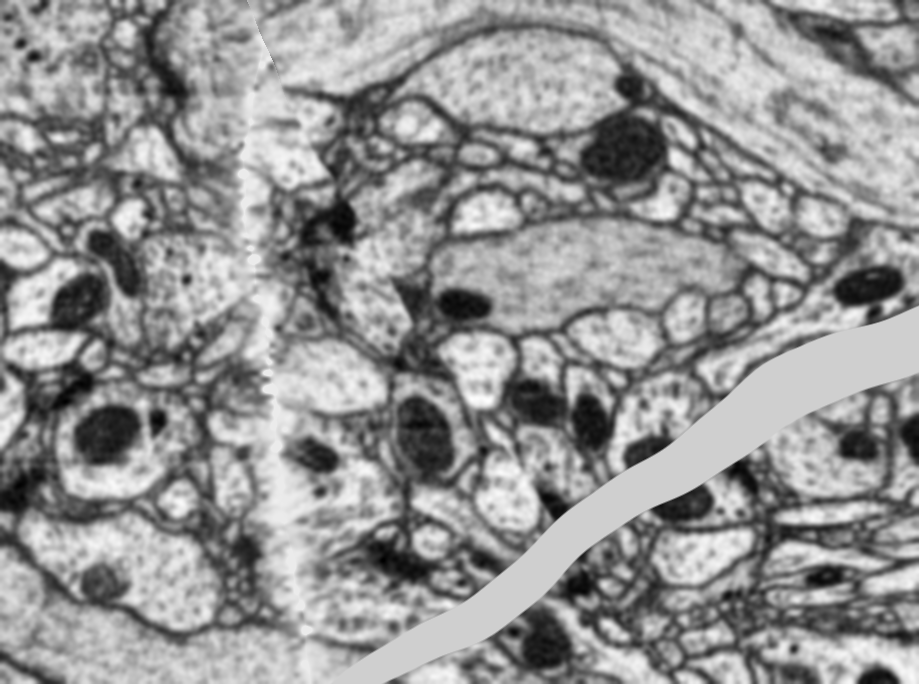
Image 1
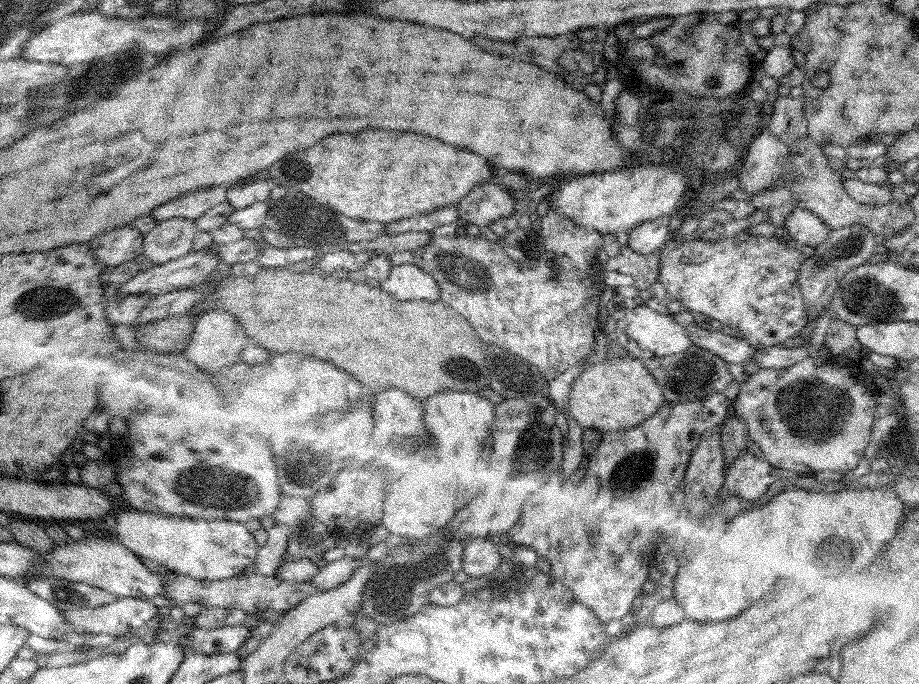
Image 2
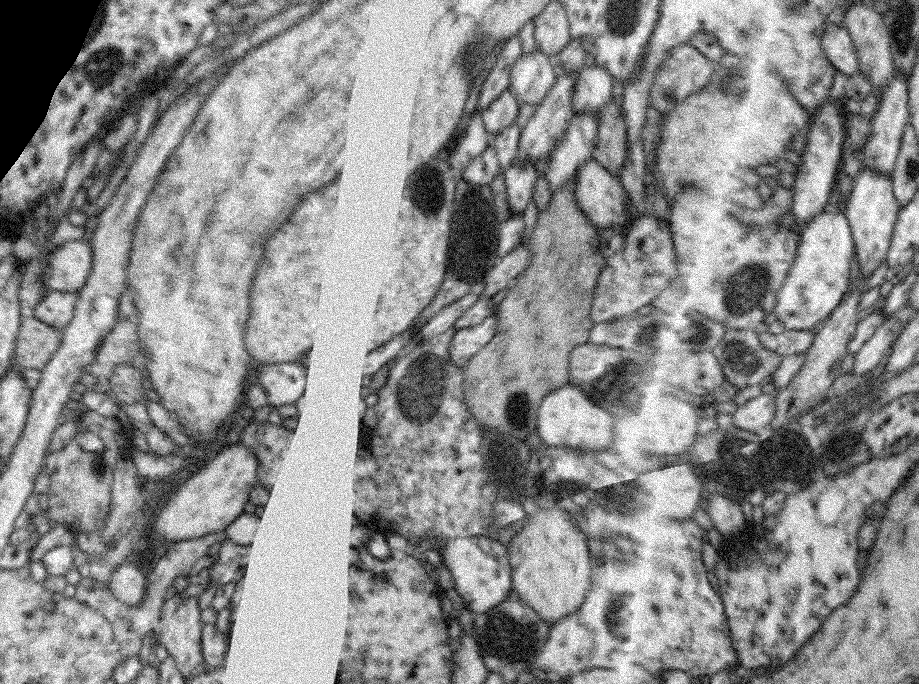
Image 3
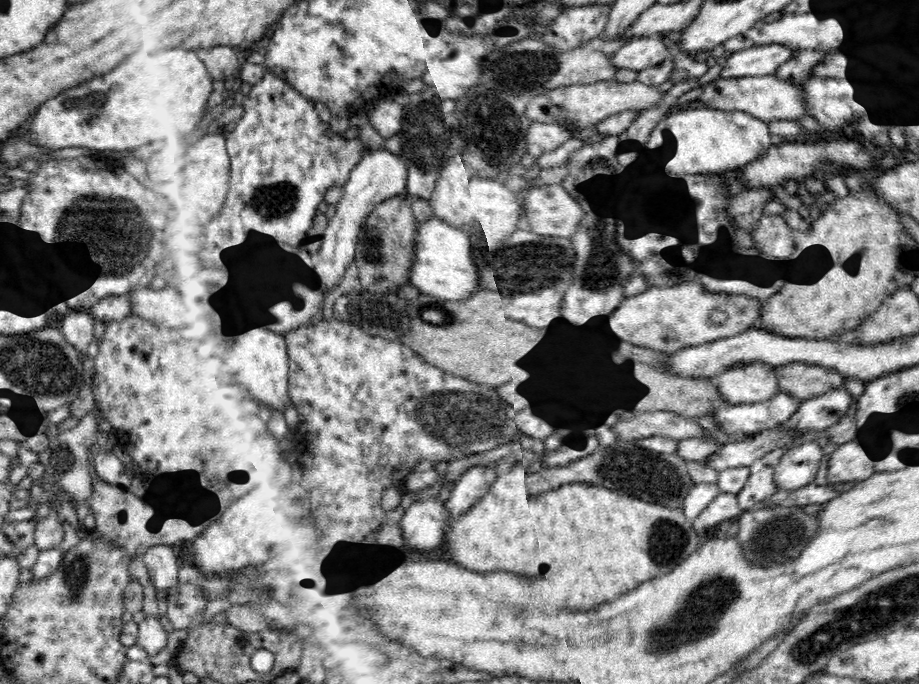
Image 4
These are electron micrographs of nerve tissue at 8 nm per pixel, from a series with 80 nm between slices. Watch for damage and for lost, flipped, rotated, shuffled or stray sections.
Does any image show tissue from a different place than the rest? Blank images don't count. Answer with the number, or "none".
none

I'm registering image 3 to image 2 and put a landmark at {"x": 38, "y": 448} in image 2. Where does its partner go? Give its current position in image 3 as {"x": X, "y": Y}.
{"x": 769, "y": 136}

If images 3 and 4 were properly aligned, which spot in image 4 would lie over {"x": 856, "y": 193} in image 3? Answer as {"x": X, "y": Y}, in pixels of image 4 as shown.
{"x": 794, "y": 117}

